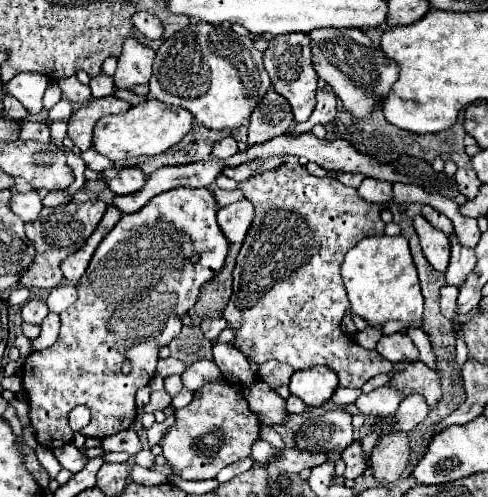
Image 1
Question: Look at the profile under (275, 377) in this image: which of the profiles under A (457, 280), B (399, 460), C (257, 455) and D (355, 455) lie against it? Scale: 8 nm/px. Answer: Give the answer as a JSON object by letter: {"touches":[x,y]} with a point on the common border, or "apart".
{"A":"apart","B":"apart","C":"apart","D":"apart"}

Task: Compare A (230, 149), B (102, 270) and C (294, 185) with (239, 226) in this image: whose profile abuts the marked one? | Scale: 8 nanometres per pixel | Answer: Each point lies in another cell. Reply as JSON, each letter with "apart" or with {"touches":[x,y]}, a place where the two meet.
{"A":"apart","B":{"touches":[220,227]},"C":{"touches":[252,219]}}

